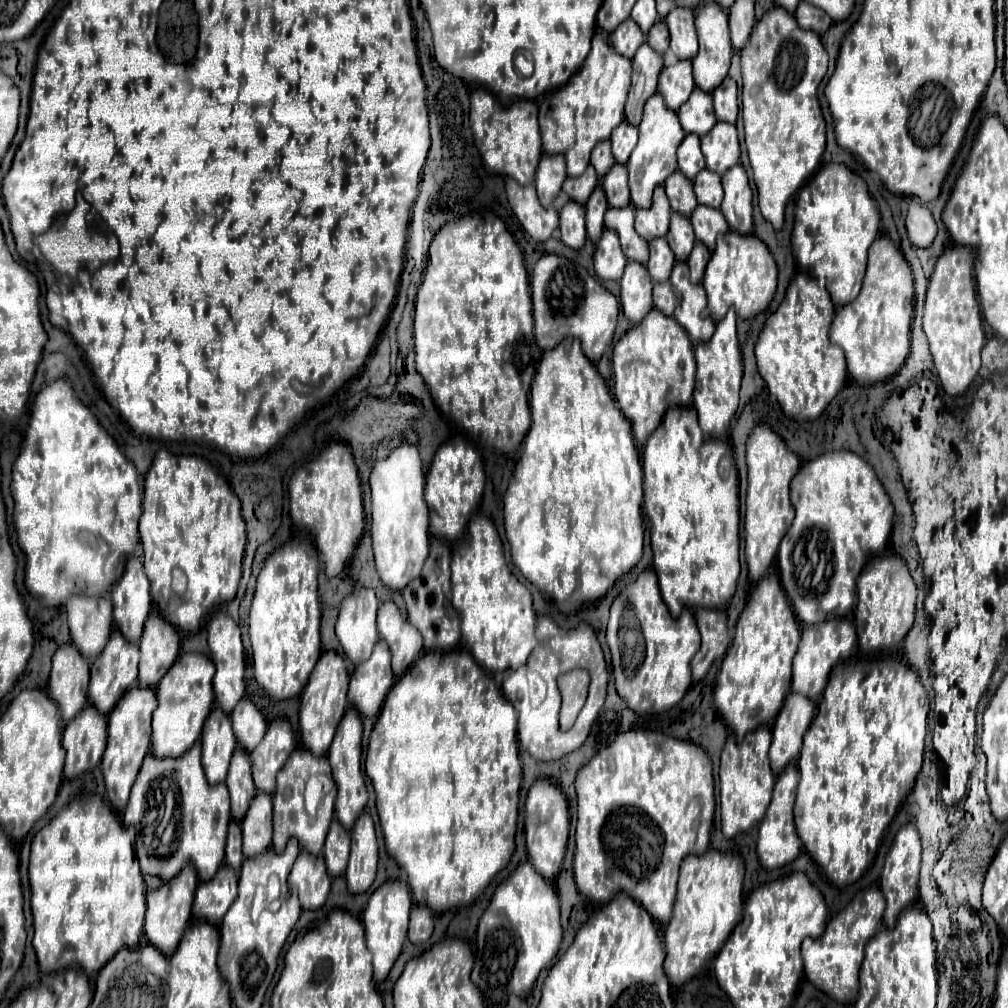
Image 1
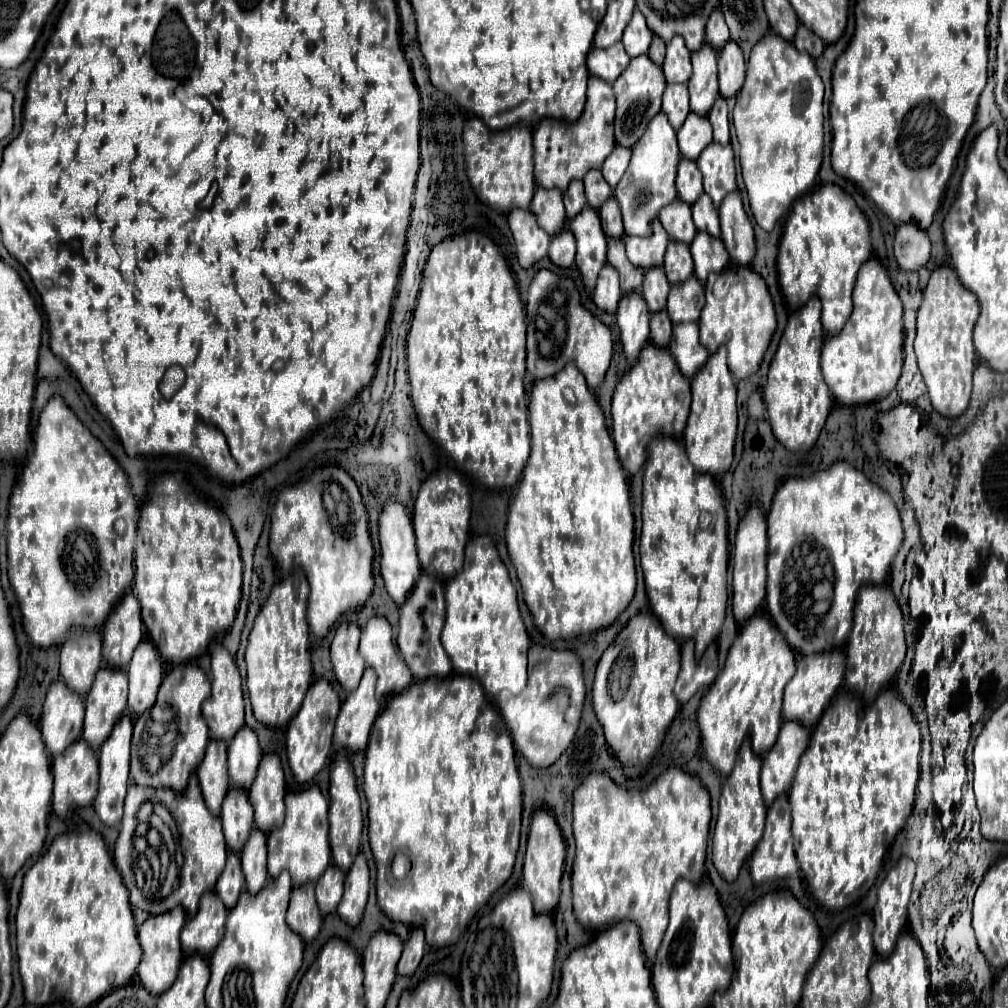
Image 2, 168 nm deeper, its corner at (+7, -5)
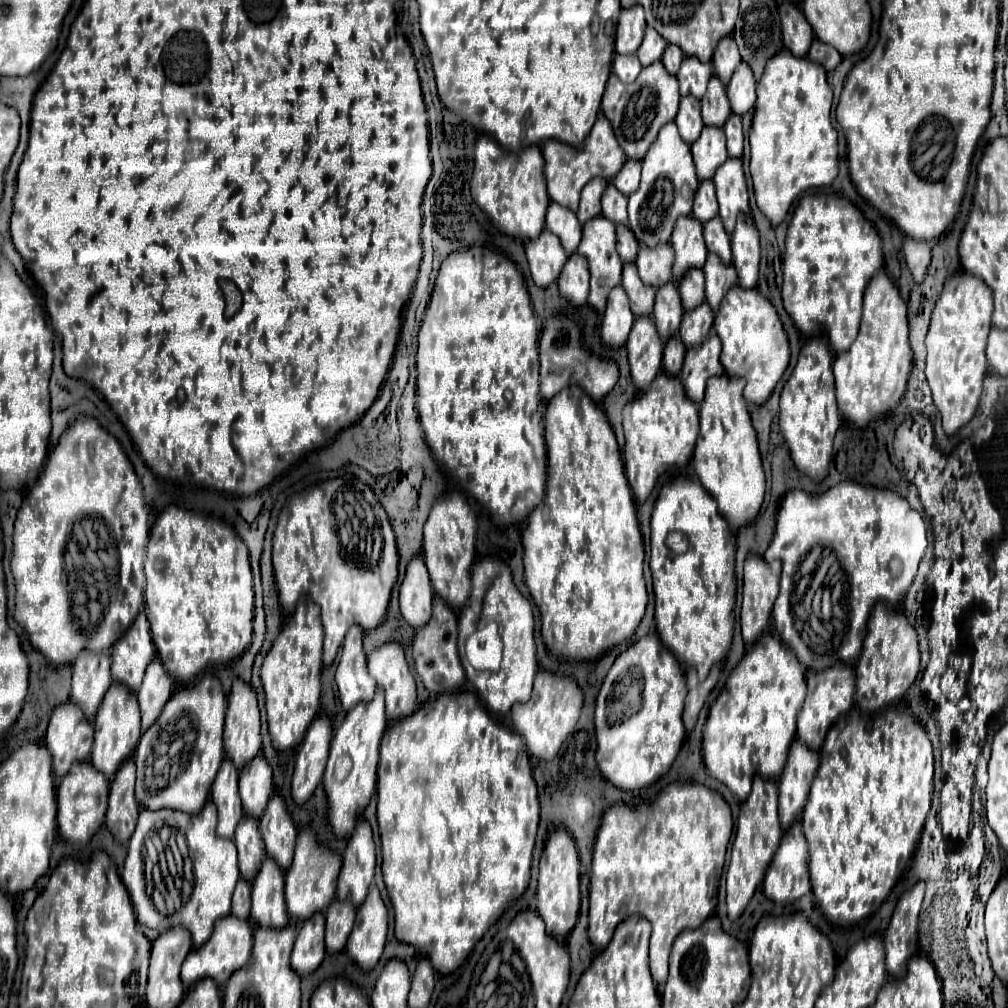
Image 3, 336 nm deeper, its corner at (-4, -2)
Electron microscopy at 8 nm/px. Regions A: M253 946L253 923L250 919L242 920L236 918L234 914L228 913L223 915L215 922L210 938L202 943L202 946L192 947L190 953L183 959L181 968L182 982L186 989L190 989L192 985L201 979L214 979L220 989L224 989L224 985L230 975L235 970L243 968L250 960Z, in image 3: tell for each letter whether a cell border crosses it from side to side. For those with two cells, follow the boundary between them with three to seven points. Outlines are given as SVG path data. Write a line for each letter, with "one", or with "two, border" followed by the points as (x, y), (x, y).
A: one

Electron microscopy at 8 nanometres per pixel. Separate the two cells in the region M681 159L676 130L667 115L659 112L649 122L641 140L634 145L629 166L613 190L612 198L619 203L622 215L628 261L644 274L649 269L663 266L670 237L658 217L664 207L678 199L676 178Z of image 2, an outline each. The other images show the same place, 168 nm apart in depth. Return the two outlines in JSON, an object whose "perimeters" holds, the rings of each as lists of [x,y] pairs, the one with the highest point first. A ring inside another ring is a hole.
{"perimeters":[[[[659,112],[634,145],[629,166],[613,190],[612,198],[619,203],[626,236],[652,235],[652,223],[658,220],[661,210],[678,199],[676,178],[681,159],[676,130],[667,115]]],[[[655,220],[652,223],[652,235],[625,236],[624,242],[628,261],[645,274],[649,269],[663,266],[670,237],[661,222]]]]}

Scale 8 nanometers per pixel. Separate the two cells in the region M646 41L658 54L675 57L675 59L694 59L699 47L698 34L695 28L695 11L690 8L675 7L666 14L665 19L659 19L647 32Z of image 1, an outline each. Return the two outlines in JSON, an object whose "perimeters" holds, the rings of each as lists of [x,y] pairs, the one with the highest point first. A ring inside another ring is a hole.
{"perimeters":[[[[685,7],[671,8],[665,22],[670,34],[670,56],[675,59],[694,59],[699,47],[695,11]]],[[[659,19],[647,32],[646,41],[658,54],[666,56],[669,52],[670,34],[665,19]]]]}

